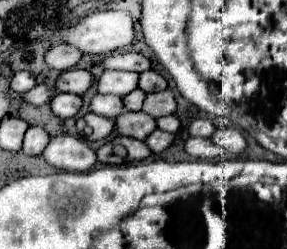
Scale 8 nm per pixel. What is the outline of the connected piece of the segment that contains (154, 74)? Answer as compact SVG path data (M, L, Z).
M150 69L150 71L144 71L144 73L140 75L140 83L138 83L138 87L140 87L142 91L146 91L146 93L164 91L164 89L166 89L166 79L164 79L158 71Z

